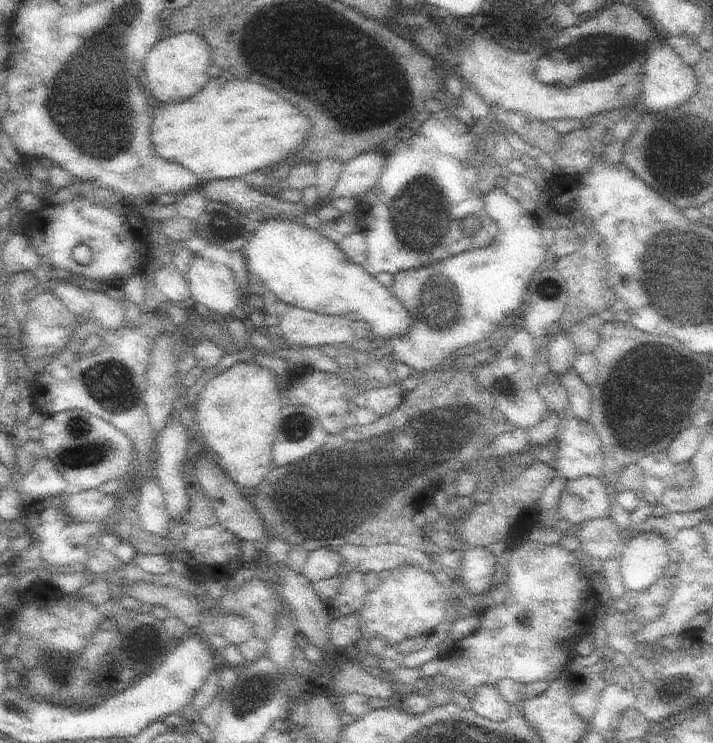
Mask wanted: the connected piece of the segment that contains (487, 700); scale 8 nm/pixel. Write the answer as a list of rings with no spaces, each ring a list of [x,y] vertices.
[[[481,686],[471,700],[471,710],[491,722],[505,722],[511,714],[511,704],[495,686]]]

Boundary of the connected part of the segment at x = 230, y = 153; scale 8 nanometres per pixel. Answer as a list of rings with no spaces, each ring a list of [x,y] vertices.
[[[209,76],[209,82],[193,98],[165,106],[159,104],[159,108],[153,108],[151,144],[159,158],[187,168],[189,172],[199,176],[201,184],[205,186],[213,180],[245,178],[251,172],[261,172],[263,168],[269,168],[289,158],[301,148],[301,144],[305,144],[309,130],[311,124],[301,116],[301,112],[289,102],[285,102],[281,96],[277,96],[273,90],[253,82],[223,80]]]

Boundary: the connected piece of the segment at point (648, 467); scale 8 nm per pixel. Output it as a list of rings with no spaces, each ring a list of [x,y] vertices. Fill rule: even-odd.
[[[655,452],[649,456],[643,456],[637,464],[643,472],[643,490],[641,490],[641,498],[651,506],[659,506],[661,504],[661,494],[665,490],[685,490],[691,486],[693,482],[693,470],[691,470],[691,462],[689,464],[673,464],[667,458],[667,452]]]

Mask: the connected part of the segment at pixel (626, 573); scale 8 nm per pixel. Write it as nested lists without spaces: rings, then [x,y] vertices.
[[[635,530],[621,556],[621,576],[627,592],[643,592],[651,588],[663,574],[667,574],[665,566],[671,564],[667,544],[667,538],[657,532]]]

